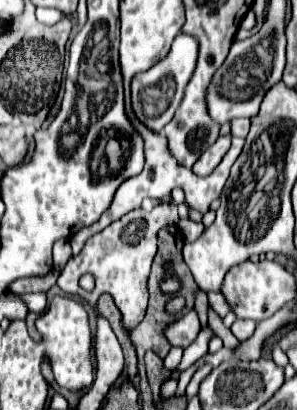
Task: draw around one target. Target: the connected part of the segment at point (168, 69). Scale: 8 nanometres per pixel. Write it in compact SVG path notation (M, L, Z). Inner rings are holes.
M178 34L172 42L172 48L168 52L168 56L160 62L156 62L150 70L136 74L132 78L130 84L130 92L132 92L132 110L134 116L152 132L160 132L174 116L176 108L180 106L184 88L188 84L188 80L192 78L194 72L194 64L198 60L198 44L192 36L186 34Z

